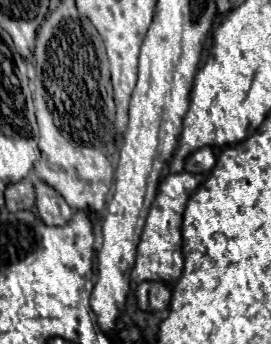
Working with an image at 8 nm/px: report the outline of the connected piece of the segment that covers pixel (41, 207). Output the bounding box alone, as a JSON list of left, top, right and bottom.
[34,180,74,226]

